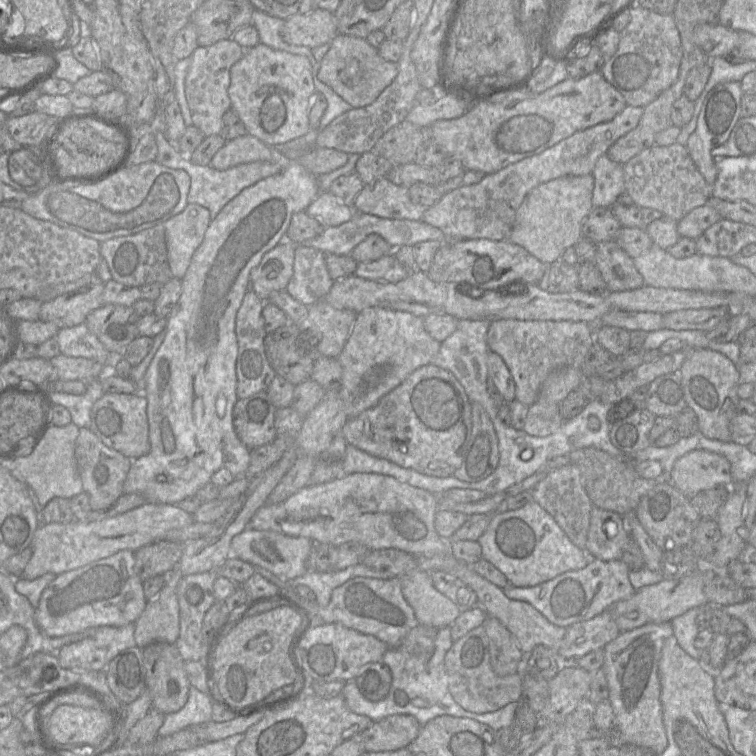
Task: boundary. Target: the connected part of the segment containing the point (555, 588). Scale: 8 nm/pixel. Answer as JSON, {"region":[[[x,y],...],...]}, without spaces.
{"region":[[[591,558],[583,569],[564,572],[532,587],[507,585],[503,592],[511,600],[529,603],[550,623],[567,628],[576,622],[592,619],[614,603],[631,597],[636,590],[629,581],[629,572],[628,566],[621,560]]]}

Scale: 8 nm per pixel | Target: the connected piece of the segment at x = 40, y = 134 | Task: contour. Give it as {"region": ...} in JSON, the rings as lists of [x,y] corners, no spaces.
{"region":[[[33,111],[23,116],[8,116],[6,127],[18,144],[40,146],[56,120],[52,115]]]}

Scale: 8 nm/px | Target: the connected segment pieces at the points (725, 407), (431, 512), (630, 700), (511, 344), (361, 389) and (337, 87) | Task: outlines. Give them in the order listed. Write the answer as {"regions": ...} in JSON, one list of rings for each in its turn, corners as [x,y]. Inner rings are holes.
{"regions":[[[[698,348],[690,352],[679,374],[687,406],[696,413],[700,432],[709,439],[733,441],[735,438],[730,430],[730,423],[739,413],[740,401],[738,387],[741,382],[738,366],[718,351]]],[[[353,473],[323,484],[308,484],[281,503],[266,503],[252,517],[249,528],[279,532],[291,537],[306,537],[314,543],[328,543],[335,546],[356,541],[370,550],[398,549],[415,557],[452,555],[450,541],[441,538],[434,527],[437,510],[437,495],[429,491],[413,487],[387,475]]],[[[670,622],[648,623],[621,632],[603,647],[605,673],[616,728],[626,744],[637,745],[661,754],[667,747],[667,735],[663,724],[661,685],[658,665],[665,640],[673,635]]],[[[515,320],[491,321],[487,344],[506,363],[515,382],[515,397],[526,406],[534,404],[547,378],[564,367],[580,368],[595,343],[591,324],[580,321]]],[[[381,307],[357,313],[348,340],[337,358],[342,368],[338,392],[348,419],[374,407],[417,368],[431,364],[439,353],[441,342],[430,336],[423,319],[409,312]]],[[[340,33],[330,42],[330,48],[320,62],[318,71],[319,79],[353,108],[365,107],[375,101],[397,74],[397,63],[383,59],[378,49],[366,39]]]]}

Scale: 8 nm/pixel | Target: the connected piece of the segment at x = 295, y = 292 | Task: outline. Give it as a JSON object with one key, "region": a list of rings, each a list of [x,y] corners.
{"region":[[[296,245],[294,273],[286,288],[287,293],[309,308],[325,298],[334,282],[329,275],[323,252]]]}

